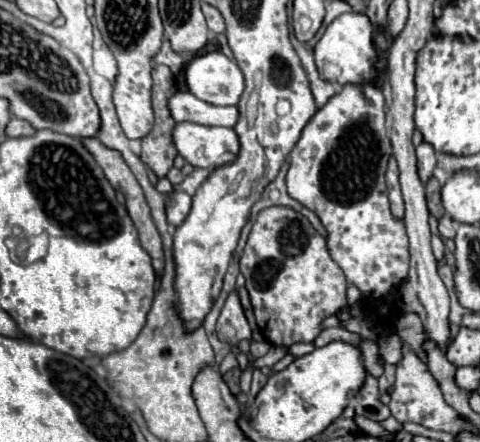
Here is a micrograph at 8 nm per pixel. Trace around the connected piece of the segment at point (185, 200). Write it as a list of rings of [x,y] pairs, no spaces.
[[[172,191],[166,195],[166,215],[168,215],[168,223],[178,227],[182,225],[182,221],[188,217],[192,207],[192,197],[184,191]]]

